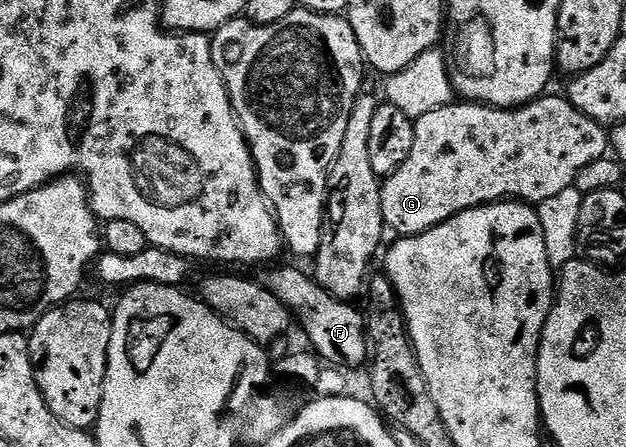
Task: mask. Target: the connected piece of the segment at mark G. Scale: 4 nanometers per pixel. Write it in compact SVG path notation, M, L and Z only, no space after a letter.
M544 94L542 97L534 99L531 103L526 103L523 107L514 109L504 109L502 107L489 107L485 103L472 103L470 101L452 101L444 107L433 109L429 113L425 113L421 118L415 120L415 136L413 137L413 149L409 153L409 157L405 161L405 165L401 165L401 169L397 169L397 173L386 176L382 180L379 192L381 193L381 213L383 214L383 222L388 228L391 227L399 237L409 235L420 235L429 229L433 229L437 225L441 225L445 221L452 219L457 213L468 211L474 207L483 207L487 203L501 203L507 200L522 201L532 205L538 205L549 201L549 197L561 193L561 189L569 189L575 186L575 178L577 173L581 173L581 169L585 169L585 165L589 165L592 161L604 158L609 151L609 131L603 124L593 121L585 113L581 113L570 99L562 94L551 95Z

